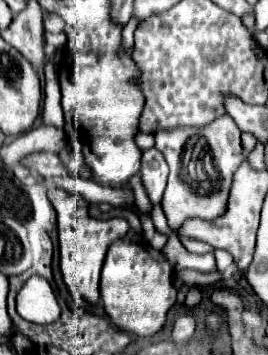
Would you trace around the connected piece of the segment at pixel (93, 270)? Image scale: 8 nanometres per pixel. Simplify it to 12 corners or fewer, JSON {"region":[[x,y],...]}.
{"region":[[58,187],[60,270],[76,301],[97,304],[100,269],[130,225],[90,217],[90,203]]}

